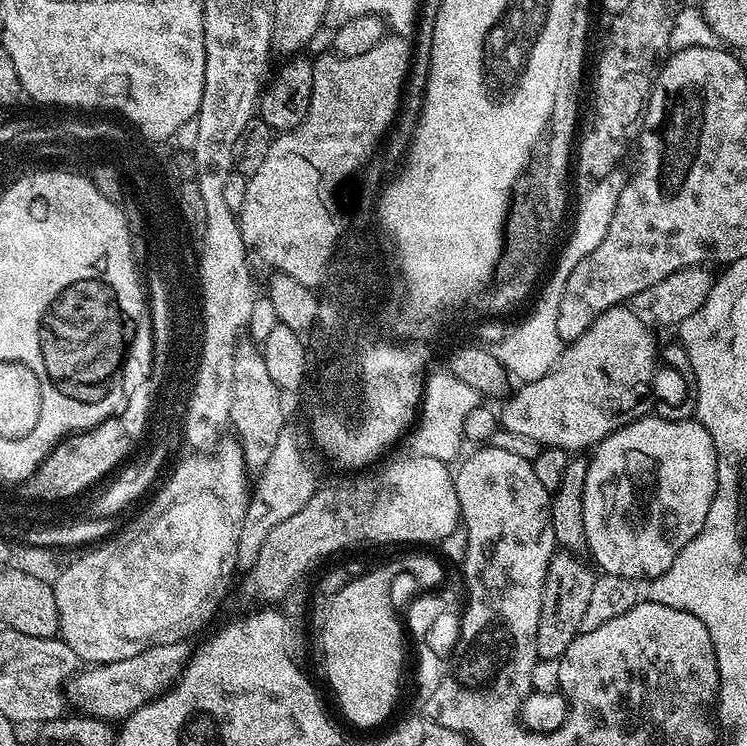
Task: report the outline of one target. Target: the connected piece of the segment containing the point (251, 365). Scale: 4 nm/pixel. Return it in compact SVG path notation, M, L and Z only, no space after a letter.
M240 342L236 346L234 358L234 390L231 427L236 427L235 435L240 442L244 462L249 469L261 470L267 464L280 435L286 432L284 408L280 405L282 393L274 382L261 349L255 343Z

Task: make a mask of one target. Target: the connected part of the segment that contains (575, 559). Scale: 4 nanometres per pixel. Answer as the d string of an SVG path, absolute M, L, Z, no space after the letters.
M558 550L550 558L546 586L542 590L542 614L538 614L538 638L536 655L541 660L559 660L565 650L581 633L582 618L590 602L590 593L594 590L597 573L587 559L577 553Z

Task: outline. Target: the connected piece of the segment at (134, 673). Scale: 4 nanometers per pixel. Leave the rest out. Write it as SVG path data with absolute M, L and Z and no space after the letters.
M180 643L155 644L142 654L134 654L134 658L122 658L118 662L85 667L67 685L67 699L71 703L73 700L83 715L96 716L109 722L123 722L142 705L158 699L163 692L170 691L173 684L180 679L190 659L190 648Z

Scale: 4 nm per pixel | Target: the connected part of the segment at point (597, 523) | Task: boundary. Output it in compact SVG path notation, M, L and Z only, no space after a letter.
M649 414L613 432L591 453L586 474L587 551L592 552L595 567L601 573L618 574L637 582L662 575L670 570L674 558L678 558L682 549L702 530L715 493L714 442L695 419L664 420L659 414Z

